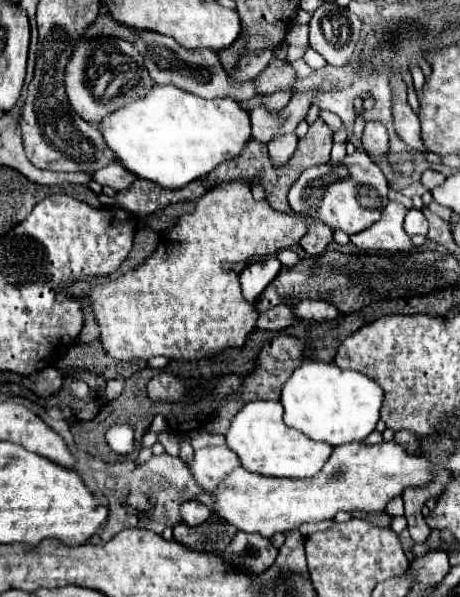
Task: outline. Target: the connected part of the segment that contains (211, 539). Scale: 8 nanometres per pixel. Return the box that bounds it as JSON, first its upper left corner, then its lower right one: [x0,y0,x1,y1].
[174,515,238,553]

